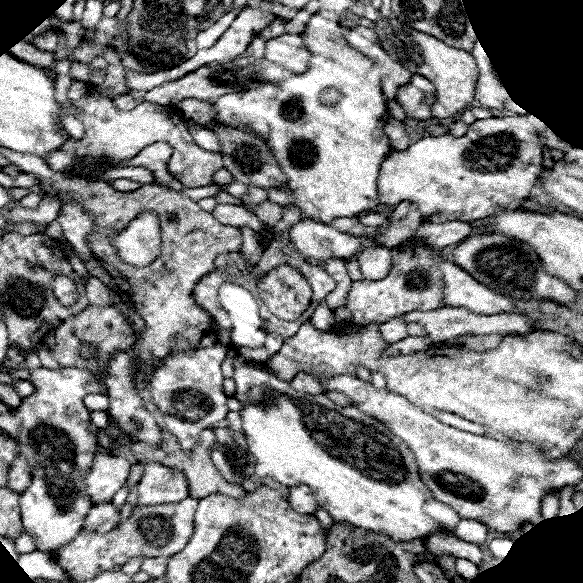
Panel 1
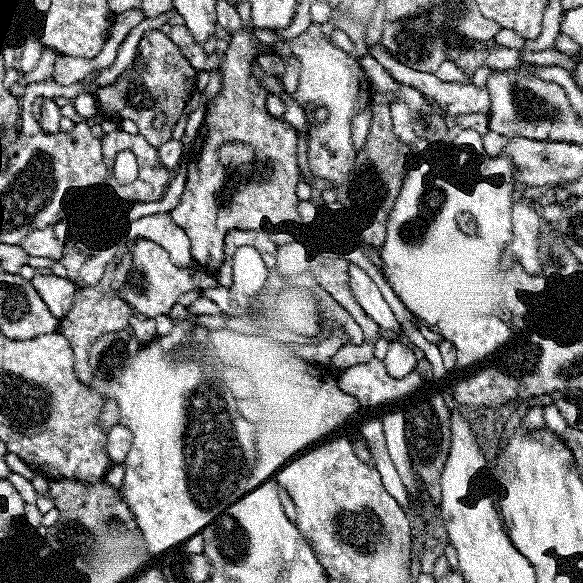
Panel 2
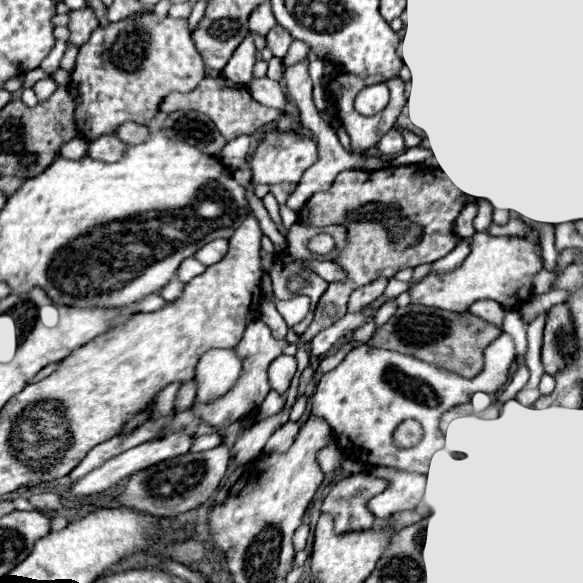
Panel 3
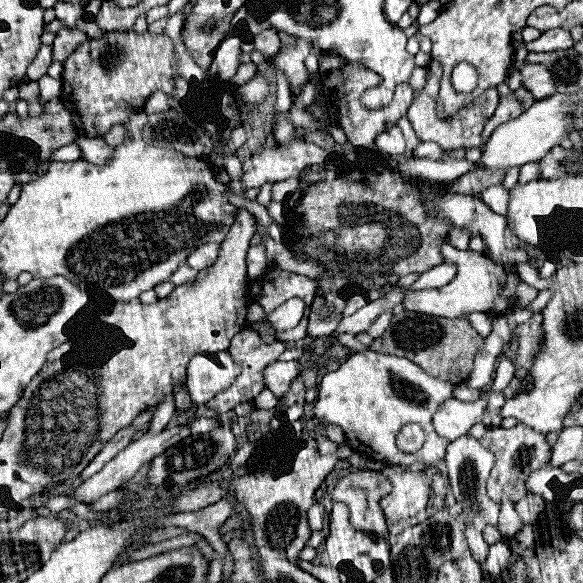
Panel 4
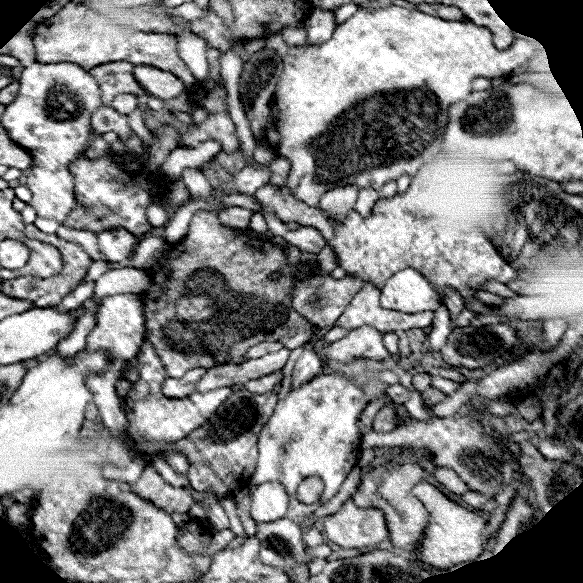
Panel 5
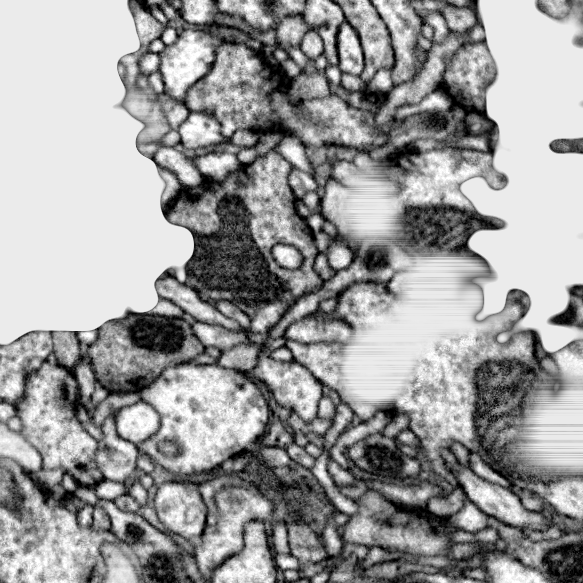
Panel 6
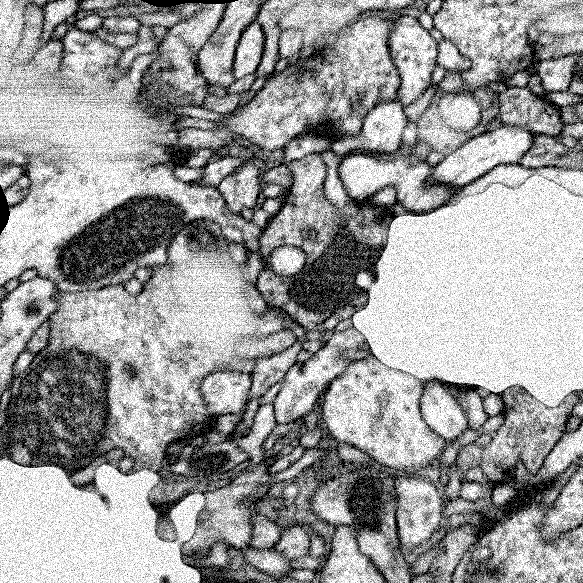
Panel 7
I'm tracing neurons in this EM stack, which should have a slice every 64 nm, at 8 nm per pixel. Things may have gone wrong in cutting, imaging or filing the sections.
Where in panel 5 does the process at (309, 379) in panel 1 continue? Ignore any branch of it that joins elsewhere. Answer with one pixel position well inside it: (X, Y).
(337, 204)

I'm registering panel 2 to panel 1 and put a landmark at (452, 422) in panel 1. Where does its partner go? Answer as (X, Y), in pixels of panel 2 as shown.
(281, 488)

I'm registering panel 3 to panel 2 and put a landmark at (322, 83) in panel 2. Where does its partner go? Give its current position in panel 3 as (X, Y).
(505, 256)

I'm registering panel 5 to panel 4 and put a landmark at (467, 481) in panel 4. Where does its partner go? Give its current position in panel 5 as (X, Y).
(292, 560)

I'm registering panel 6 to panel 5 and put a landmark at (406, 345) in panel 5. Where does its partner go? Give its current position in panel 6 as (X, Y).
(333, 418)

